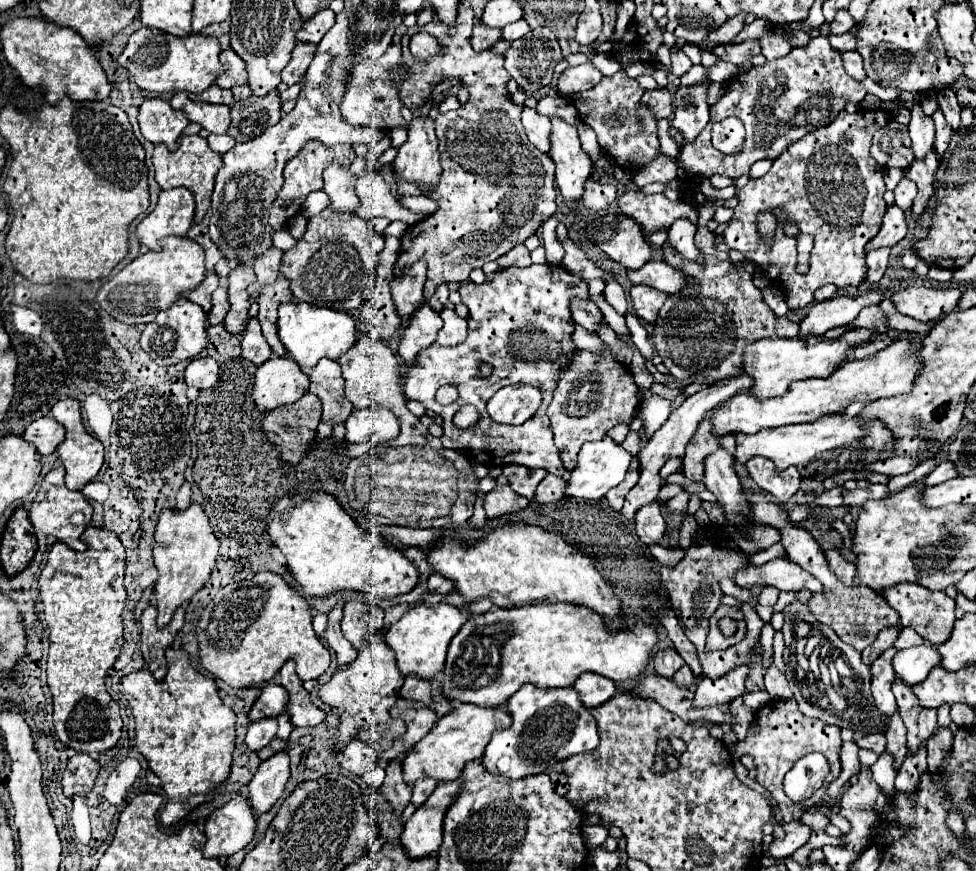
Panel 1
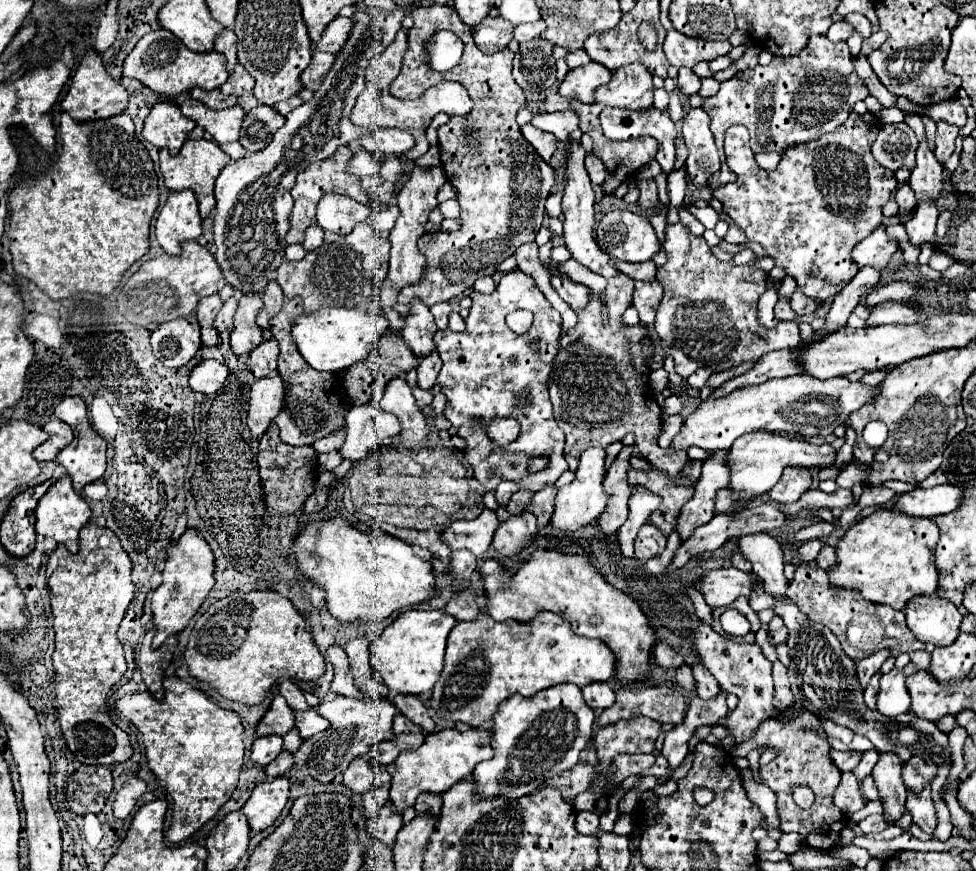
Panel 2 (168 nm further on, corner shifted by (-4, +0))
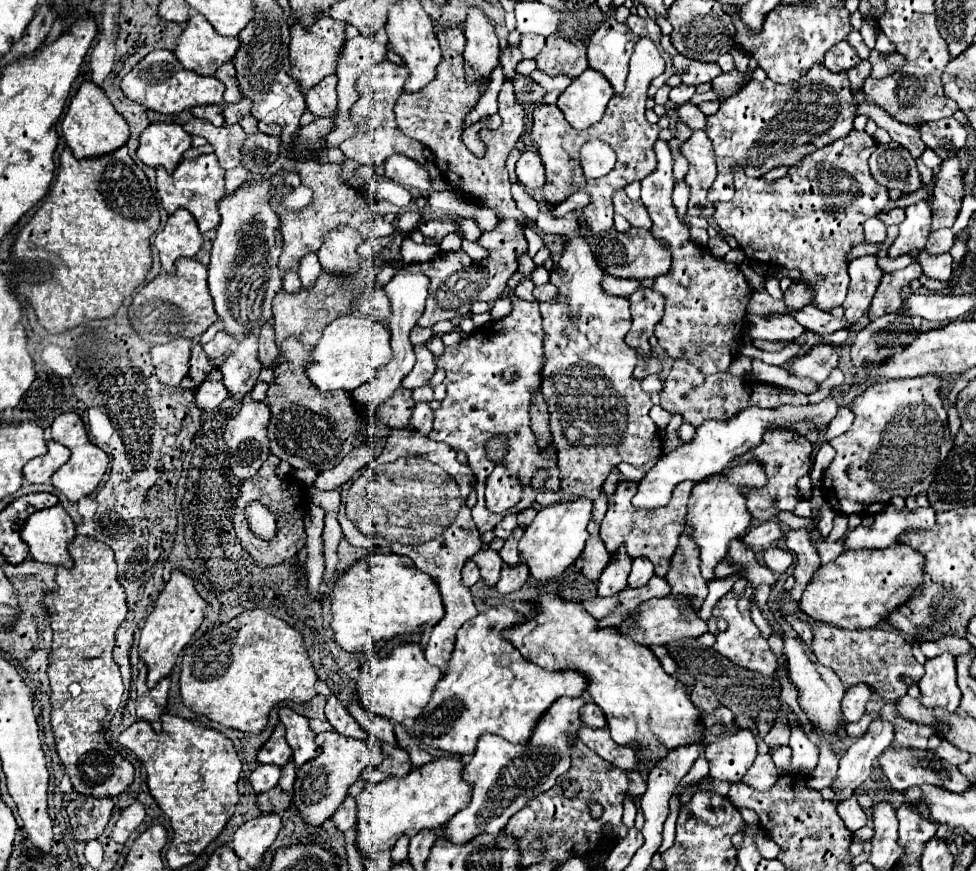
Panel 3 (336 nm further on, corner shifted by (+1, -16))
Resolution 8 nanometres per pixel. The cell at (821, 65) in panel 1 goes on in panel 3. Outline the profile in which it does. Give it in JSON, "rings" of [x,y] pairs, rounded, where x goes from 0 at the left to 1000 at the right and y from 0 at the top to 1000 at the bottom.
{"rings":[[[834,73],[828,85],[811,96],[795,96],[789,90],[783,94],[768,92],[756,108],[746,115],[738,117],[738,126],[732,133],[725,133],[723,154],[732,165],[734,186],[736,186],[736,204],[725,220],[727,232],[748,230],[750,227],[750,195],[762,193],[764,202],[781,204],[795,191],[814,191],[824,179],[832,177],[834,172],[852,165],[855,161],[867,158],[873,149],[875,140],[875,122],[873,122],[873,106],[871,92],[867,83],[855,85],[844,73]]]}

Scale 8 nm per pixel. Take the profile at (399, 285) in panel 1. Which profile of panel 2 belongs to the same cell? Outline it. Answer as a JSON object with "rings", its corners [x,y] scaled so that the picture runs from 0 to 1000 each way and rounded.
{"rings":[[[421,344],[419,361],[413,363],[413,372],[415,374],[411,379],[411,386],[425,409],[435,409],[446,402],[444,386],[448,381],[448,374],[438,349],[431,349],[431,344]]]}

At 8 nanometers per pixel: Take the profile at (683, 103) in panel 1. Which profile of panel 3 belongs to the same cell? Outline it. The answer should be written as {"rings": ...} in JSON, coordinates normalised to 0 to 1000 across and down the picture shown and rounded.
{"rings":[[[711,149],[709,156],[699,165],[699,175],[707,186],[707,195],[703,200],[703,209],[707,214],[705,246],[727,250],[732,243],[732,237],[723,227],[723,220],[727,218],[727,214],[736,200],[730,163],[723,156],[723,152]]]}

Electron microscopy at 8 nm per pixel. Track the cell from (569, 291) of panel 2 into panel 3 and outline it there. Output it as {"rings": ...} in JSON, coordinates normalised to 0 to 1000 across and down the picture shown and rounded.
{"rings":[[[566,324],[557,326],[557,328],[549,328],[547,331],[547,342],[551,347],[561,347],[561,344],[570,344],[570,328]]]}

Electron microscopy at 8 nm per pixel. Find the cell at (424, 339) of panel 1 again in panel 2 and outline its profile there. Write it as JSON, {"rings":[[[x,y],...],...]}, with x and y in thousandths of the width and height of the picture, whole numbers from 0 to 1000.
{"rings":[[[444,402],[444,406],[429,411],[429,420],[427,420],[427,439],[429,445],[433,448],[442,448],[446,443],[446,434],[452,425],[452,411],[448,409],[448,402]]]}

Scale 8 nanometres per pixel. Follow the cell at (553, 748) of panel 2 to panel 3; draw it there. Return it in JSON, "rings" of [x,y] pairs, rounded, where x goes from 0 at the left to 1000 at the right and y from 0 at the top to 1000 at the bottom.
{"rings":[[[598,799],[570,804],[549,831],[547,843],[539,854],[523,854],[512,845],[496,843],[490,850],[490,859],[484,868],[484,875],[473,886],[475,896],[484,902],[482,921],[455,948],[453,960],[463,969],[477,969],[492,958],[508,960],[514,955],[527,932],[535,930],[543,916],[561,909],[570,900],[572,891],[580,889],[584,882],[582,843],[590,847],[590,840],[596,834],[592,815],[598,808]]]}

